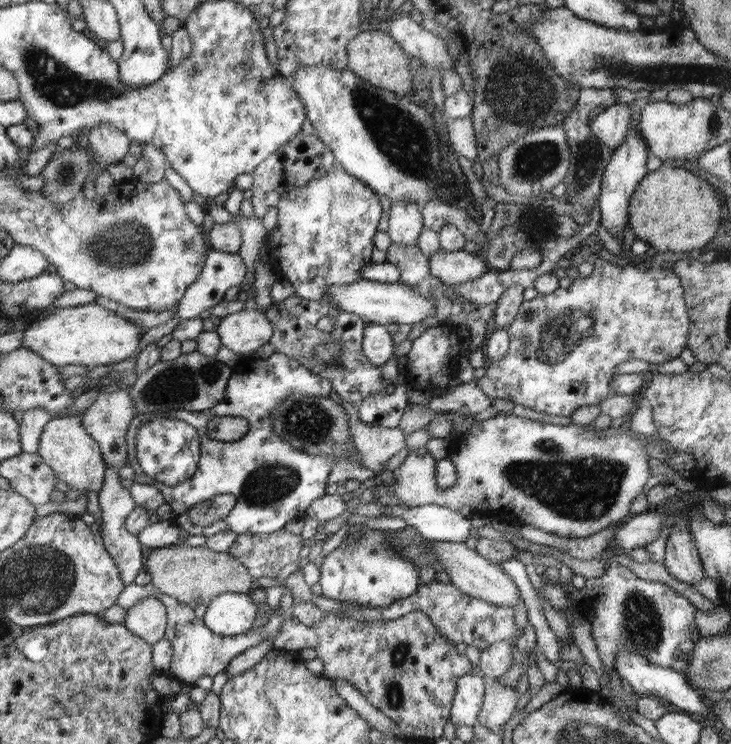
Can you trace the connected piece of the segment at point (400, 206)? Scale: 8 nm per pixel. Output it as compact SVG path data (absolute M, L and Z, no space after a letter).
M410 201L392 202L389 215L387 233L392 242L416 245L417 238L424 228L420 205Z

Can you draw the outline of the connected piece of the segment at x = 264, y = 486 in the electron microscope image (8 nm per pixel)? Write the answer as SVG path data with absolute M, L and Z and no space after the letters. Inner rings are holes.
M273 353L264 360L264 374L252 370L250 374L238 374L234 371L229 378L224 398L214 407L203 411L177 410L155 413L136 413L130 421L126 433L127 465L134 469L134 483L151 484L162 493L165 502L172 507L172 522L184 529L188 536L210 538L216 534L231 531L236 535L273 534L284 529L292 519L308 515L310 506L322 496L326 496L328 474L333 470L335 462L331 456L308 454L299 448L282 442L280 436L272 432L270 411L277 407L284 397L305 394L311 397L330 397L332 393L330 381L314 374L309 367L296 359L282 353ZM215 416L233 416L246 418L250 422L250 430L237 441L220 442L210 438L207 424ZM154 417L172 417L188 422L197 428L201 440L201 457L192 478L177 486L154 483L140 468L135 455L135 436L140 425ZM220 494L232 494L236 498L234 509L228 517L202 529L196 527L188 517L188 510L200 502L212 500Z

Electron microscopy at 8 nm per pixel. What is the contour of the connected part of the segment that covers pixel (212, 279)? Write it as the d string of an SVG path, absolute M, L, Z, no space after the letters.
M211 250L200 276L186 290L174 316L181 321L200 317L204 310L209 311L224 300L228 289L238 287L246 280L246 272L248 268L239 253Z

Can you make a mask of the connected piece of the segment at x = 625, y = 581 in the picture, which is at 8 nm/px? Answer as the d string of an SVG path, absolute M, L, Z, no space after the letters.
M618 563L608 565L604 570L604 575L587 579L585 587L586 597L593 600L595 612L592 616L591 633L606 670L615 669L614 663L617 661L617 652L620 649L630 649L635 653L640 653L649 661L666 668L682 671L689 665L692 650L701 639L696 627L696 608L686 598L682 598L680 593L674 592L669 585L660 581L639 578L637 573Z

